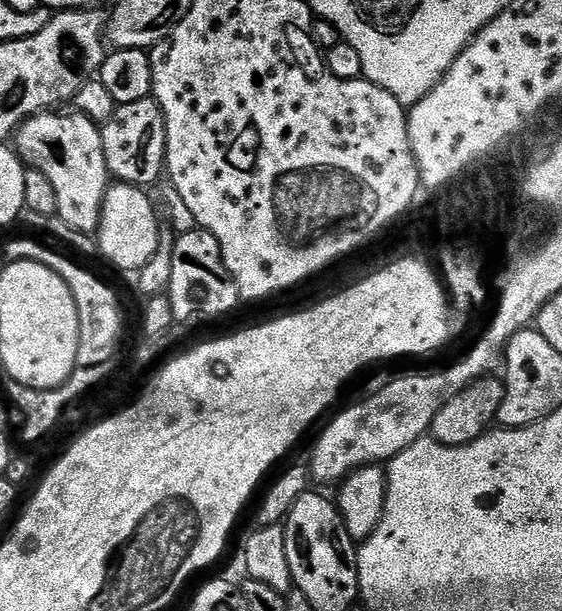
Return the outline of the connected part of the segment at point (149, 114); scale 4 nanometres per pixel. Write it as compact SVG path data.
M141 99L140 101L132 101L131 103L120 103L116 110L112 113L112 117L109 121L101 124L100 130L102 132L102 144L104 145L104 161L108 165L111 176L119 183L127 183L133 187L140 187L143 189L150 189L150 186L157 181L158 178L163 178L164 168L166 166L166 126L164 125L164 117L162 116L162 110L160 105L155 99Z

